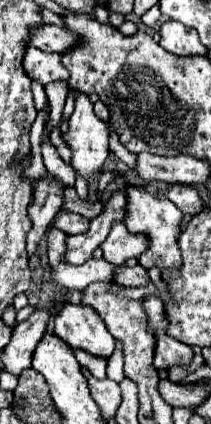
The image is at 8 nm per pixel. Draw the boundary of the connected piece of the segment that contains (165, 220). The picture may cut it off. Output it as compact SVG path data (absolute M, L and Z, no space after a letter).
M126 183L126 219L124 223L132 233L144 233L150 237L150 247L138 261L142 267L150 269L152 265L158 265L160 269L164 269L164 267L178 267L182 263L180 249L178 249L182 217L184 215L174 207L174 203L170 203L168 199L162 199L162 195L150 195L148 191L142 191Z

